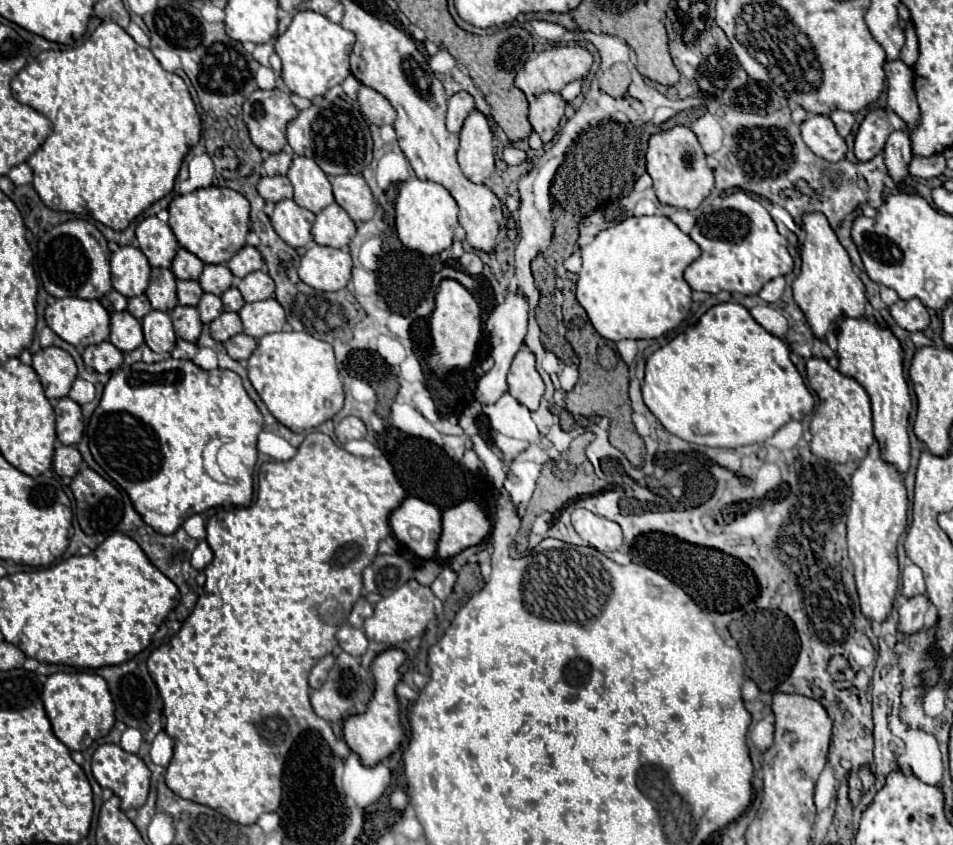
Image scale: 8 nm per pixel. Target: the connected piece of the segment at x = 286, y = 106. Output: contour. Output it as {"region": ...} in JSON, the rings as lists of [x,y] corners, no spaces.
{"region":[[[272,89],[272,91],[254,91],[244,103],[244,123],[248,125],[252,143],[258,149],[268,153],[278,153],[286,145],[286,127],[298,115],[298,109],[290,101],[290,93],[286,89]]]}

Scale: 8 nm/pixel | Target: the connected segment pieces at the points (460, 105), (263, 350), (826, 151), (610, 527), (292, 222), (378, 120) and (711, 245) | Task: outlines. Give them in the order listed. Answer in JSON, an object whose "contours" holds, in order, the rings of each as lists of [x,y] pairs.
{"contours":[[[[460,91],[448,99],[448,117],[446,117],[446,127],[450,133],[458,135],[462,129],[464,119],[474,111],[474,97],[466,91]]],[[[287,319],[282,331],[258,339],[258,347],[248,359],[248,377],[270,413],[294,433],[322,425],[344,405],[344,387],[332,345],[308,333],[294,331]]],[[[812,115],[802,125],[802,139],[814,155],[826,161],[840,161],[846,155],[846,143],[838,135],[830,117]]],[[[574,509],[572,525],[584,541],[588,541],[594,549],[598,549],[604,555],[620,549],[620,545],[624,543],[622,529],[618,523],[598,517],[588,509]]],[[[282,199],[282,201],[278,201],[278,203],[276,203],[276,209],[274,209],[272,217],[270,217],[270,221],[272,221],[276,233],[278,233],[288,245],[292,245],[292,247],[306,247],[306,245],[312,241],[310,229],[312,229],[314,213],[308,211],[308,209],[304,209],[304,207],[300,207],[300,205],[296,205],[292,199]]],[[[360,85],[360,91],[358,91],[358,103],[360,103],[360,111],[362,115],[374,123],[374,125],[386,125],[386,123],[394,123],[396,119],[396,111],[394,107],[390,105],[390,101],[380,95],[378,91],[374,91],[372,87],[366,87],[366,85]]],[[[744,191],[724,197],[718,209],[702,213],[690,231],[690,237],[702,249],[702,255],[684,273],[684,279],[694,291],[710,295],[720,291],[756,295],[768,281],[778,275],[788,275],[794,269],[786,239],[776,231],[770,213]]]]}

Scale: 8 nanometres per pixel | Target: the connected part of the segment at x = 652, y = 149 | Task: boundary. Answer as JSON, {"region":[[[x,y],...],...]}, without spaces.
{"region":[[[672,127],[650,137],[646,151],[646,169],[654,181],[656,197],[662,205],[696,209],[714,187],[712,169],[706,165],[706,155],[698,143],[698,137],[690,127]]]}

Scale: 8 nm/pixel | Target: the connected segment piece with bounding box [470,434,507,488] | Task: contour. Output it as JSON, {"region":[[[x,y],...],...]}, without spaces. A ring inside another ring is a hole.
{"region":[[[479,434],[470,435],[474,451],[487,470],[490,482],[495,488],[502,488],[507,478],[504,462],[492,451],[491,447]]]}

